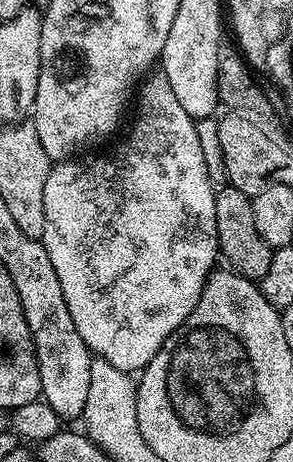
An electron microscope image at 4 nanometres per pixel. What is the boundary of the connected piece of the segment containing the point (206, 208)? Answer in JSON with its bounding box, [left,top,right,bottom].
[41,74,219,374]

